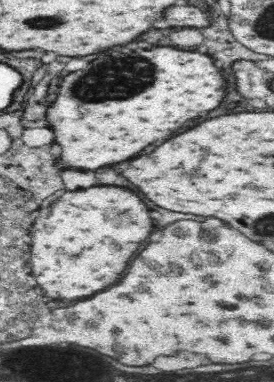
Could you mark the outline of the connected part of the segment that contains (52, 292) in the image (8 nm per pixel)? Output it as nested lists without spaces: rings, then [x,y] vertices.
[[[92,186],[86,190],[66,192],[48,210],[50,212],[42,216],[40,208],[40,216],[34,220],[34,228],[30,230],[32,248],[28,262],[34,276],[38,276],[38,284],[44,286],[42,290],[46,290],[46,296],[52,300],[80,300],[112,286],[124,274],[130,258],[140,250],[142,242],[154,228],[144,202],[134,192],[118,186]]]

